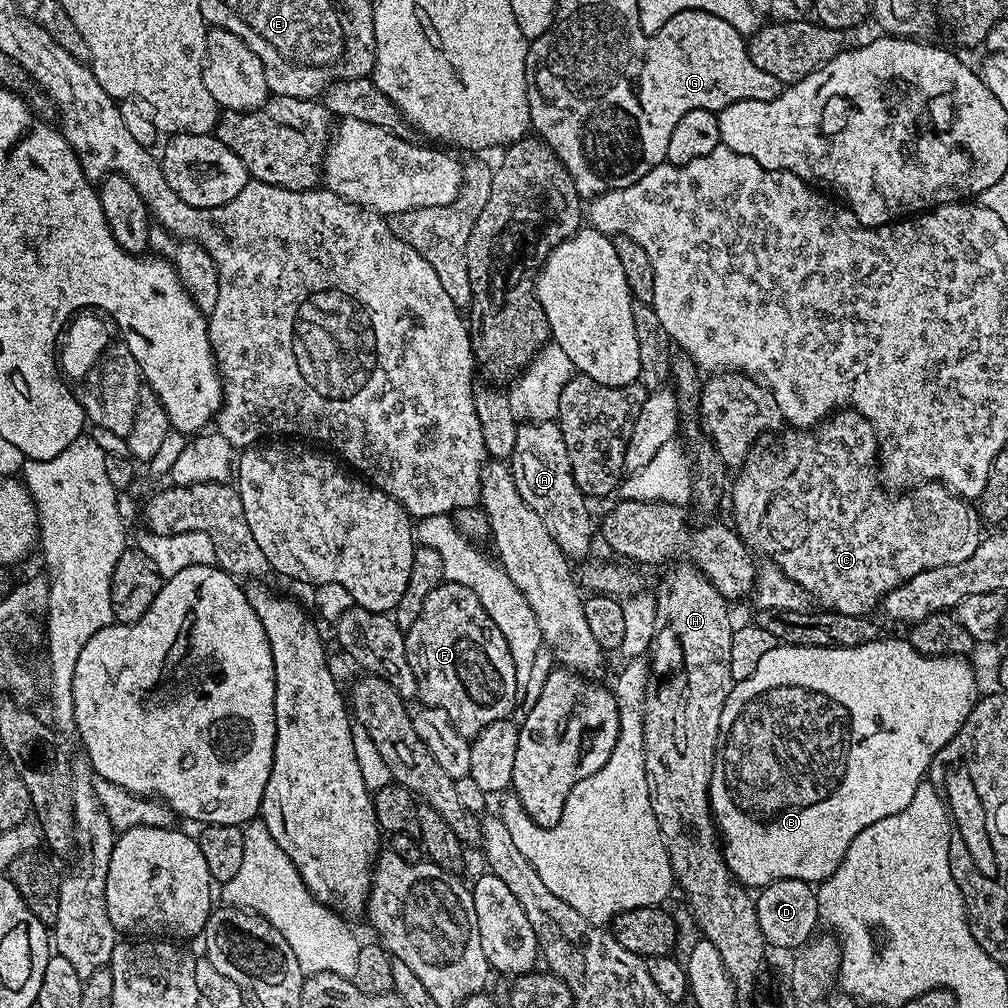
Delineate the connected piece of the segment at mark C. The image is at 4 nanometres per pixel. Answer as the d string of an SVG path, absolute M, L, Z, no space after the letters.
M837 410L828 417L827 420L820 421L815 428L811 430L784 430L779 433L777 444L772 444L765 450L764 456L749 455L744 461L740 472L736 476L736 481L731 481L730 492L732 488L732 516L734 527L740 533L744 543L748 545L753 553L761 552L764 558L771 563L777 564L803 592L808 593L817 605L833 612L842 614L854 614L863 616L871 613L871 608L881 603L884 597L890 595L902 582L914 578L914 574L922 574L926 570L934 570L934 566L954 566L958 562L966 562L974 550L978 550L982 539L982 517L975 507L962 496L957 496L955 492L946 487L945 484L933 484L925 482L915 490L907 494L900 494L893 498L878 483L878 445L876 442L876 431L870 426L870 422L862 414L854 410Z

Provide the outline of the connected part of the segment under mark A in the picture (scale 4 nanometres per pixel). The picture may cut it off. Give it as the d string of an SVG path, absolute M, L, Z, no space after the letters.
M525 421L515 434L514 454L508 461L510 473L518 493L543 521L548 533L555 539L565 556L585 559L590 550L590 538L594 536L594 520L588 512L587 497L578 490L570 470L570 458L560 426L555 421Z

